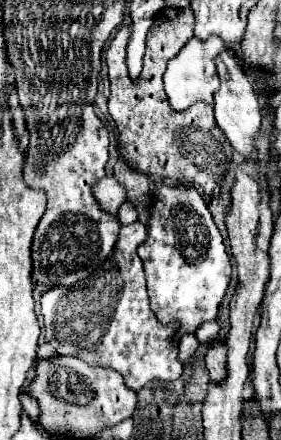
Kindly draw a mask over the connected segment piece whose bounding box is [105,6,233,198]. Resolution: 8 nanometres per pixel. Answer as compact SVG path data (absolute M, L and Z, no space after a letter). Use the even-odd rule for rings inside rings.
M191 6L183 8L183 10L175 10L175 8L163 8L157 14L159 20L153 22L149 34L147 34L147 50L143 56L143 70L139 74L137 80L131 80L129 70L127 70L127 44L131 38L131 24L123 24L119 28L119 32L115 34L115 38L109 44L109 50L105 54L107 60L107 68L109 68L109 82L111 82L111 96L109 96L109 116L115 120L119 136L121 136L121 146L119 152L127 158L127 162L149 174L155 178L163 178L171 184L177 186L195 186L201 190L201 194L205 198L211 198L211 194L215 194L215 188L219 186L221 178L227 174L229 164L233 160L233 146L227 140L227 136L223 134L223 130L217 126L215 116L213 116L213 106L207 102L197 102L193 106L189 106L187 110L173 110L169 106L165 88L163 88L163 72L167 62L189 42L189 38L193 36L193 10Z

